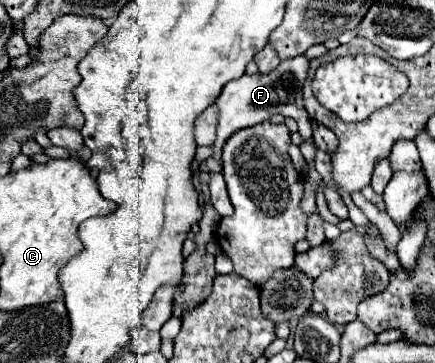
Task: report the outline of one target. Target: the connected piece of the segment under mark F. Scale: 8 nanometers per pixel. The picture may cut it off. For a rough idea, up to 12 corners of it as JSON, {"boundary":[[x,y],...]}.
{"boundary":[[308,59],[268,75],[230,81],[218,107],[214,159],[236,131],[278,113],[304,139],[312,123],[302,105]]}

